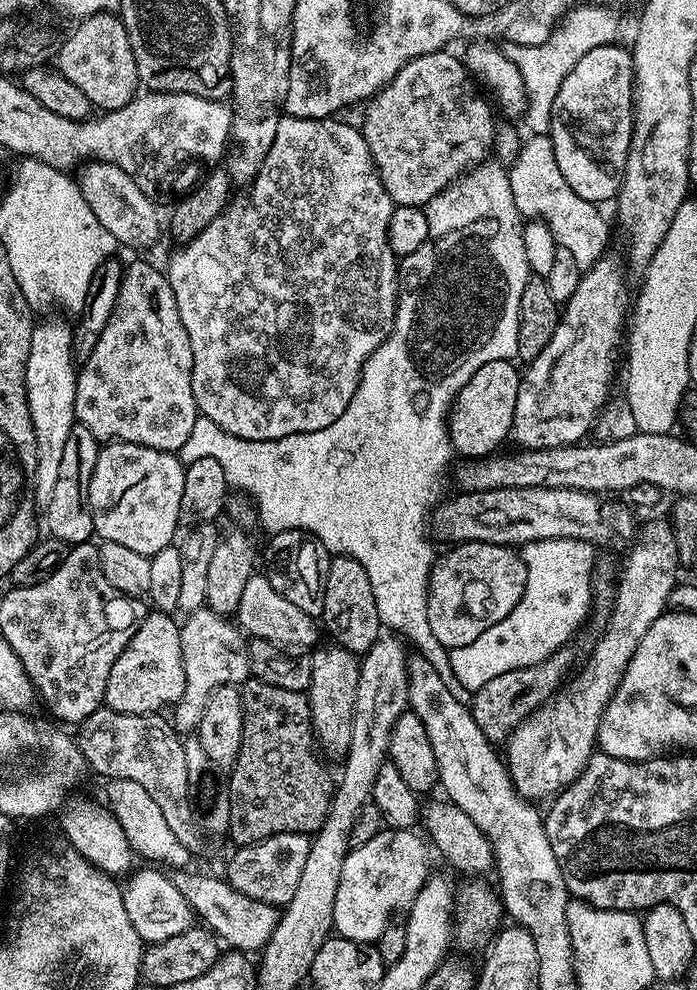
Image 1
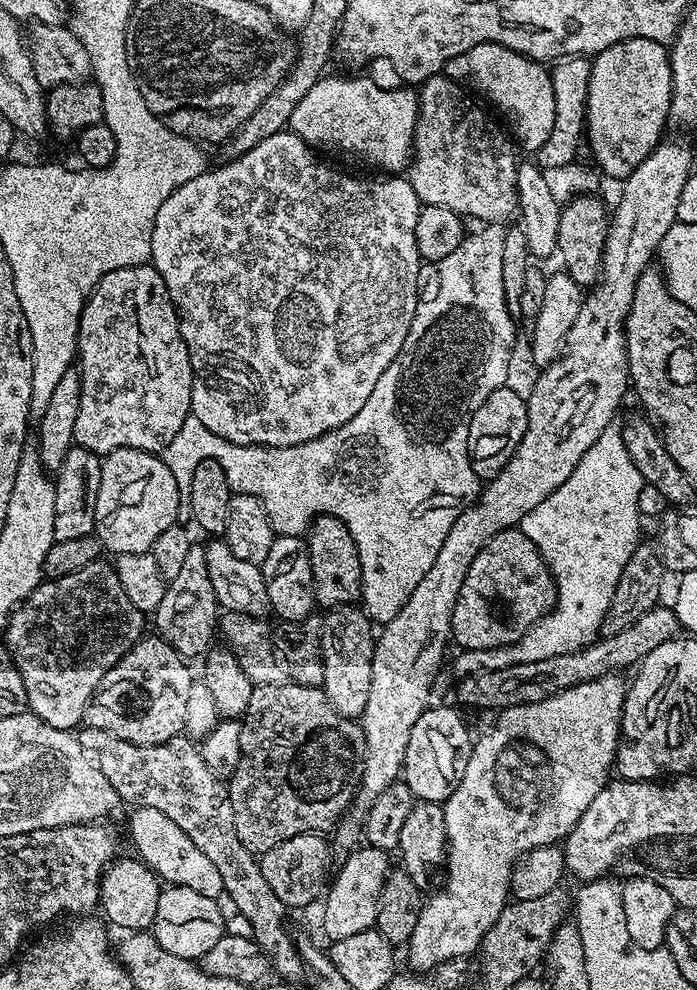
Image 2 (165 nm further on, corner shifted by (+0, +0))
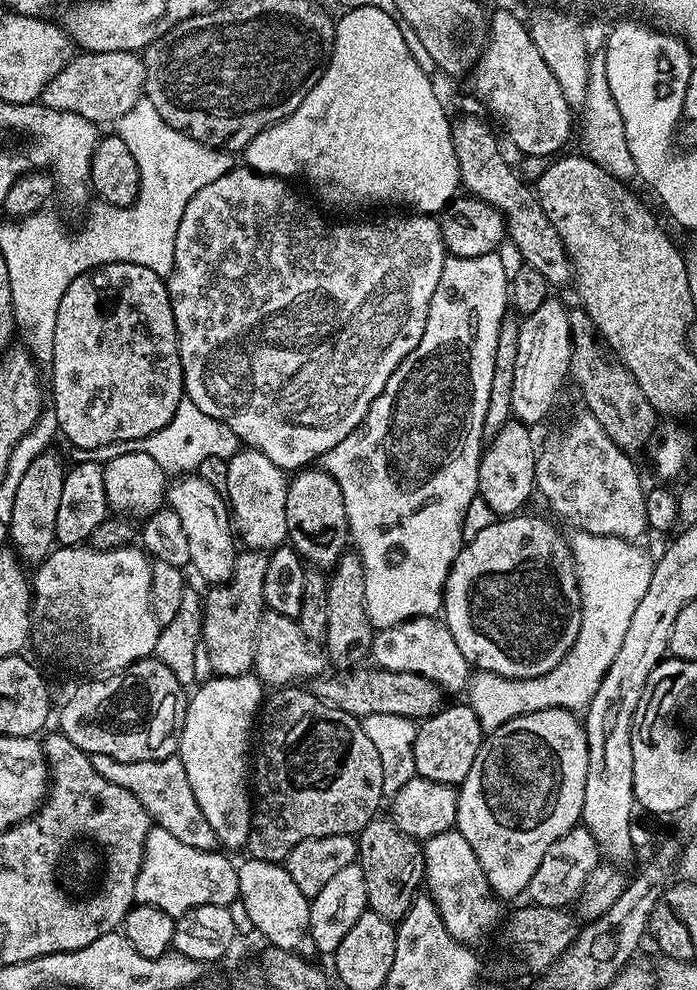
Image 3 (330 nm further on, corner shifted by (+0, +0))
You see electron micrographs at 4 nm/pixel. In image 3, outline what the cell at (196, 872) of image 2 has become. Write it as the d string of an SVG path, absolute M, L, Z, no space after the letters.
M155 826L149 828L138 882L134 886L135 903L152 906L173 918L185 916L189 910L198 906L227 906L237 903L237 865L233 862L231 864L223 854L225 855L220 850L194 850L194 846L178 842L178 838L170 834L170 830L162 830Z

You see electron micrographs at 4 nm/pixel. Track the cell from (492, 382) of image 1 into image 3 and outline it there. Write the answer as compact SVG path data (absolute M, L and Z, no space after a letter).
M512 418L481 455L478 496L486 502L486 506L490 506L490 510L495 512L497 517L517 515L523 509L520 507L534 496L538 444L532 441L532 432L533 429L529 425L521 424L519 420Z

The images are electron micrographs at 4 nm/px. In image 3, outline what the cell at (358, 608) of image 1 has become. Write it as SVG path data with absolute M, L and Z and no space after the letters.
M320 466L297 471L288 481L286 494L287 543L296 549L301 560L316 570L332 570L350 544L346 502L338 482Z

